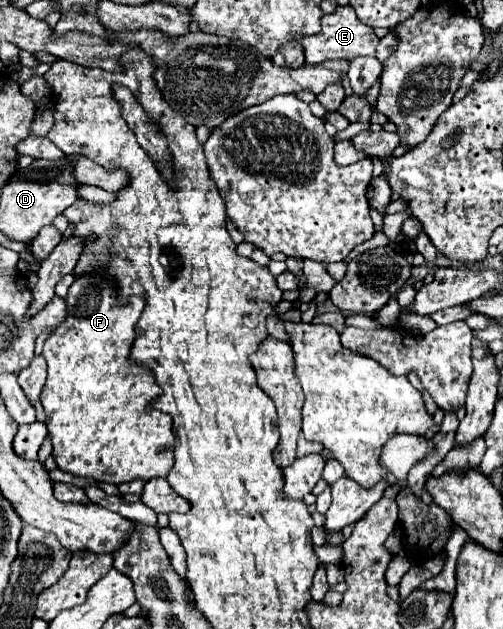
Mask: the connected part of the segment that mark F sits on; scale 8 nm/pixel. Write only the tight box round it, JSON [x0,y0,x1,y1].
[41,272,173,484]

